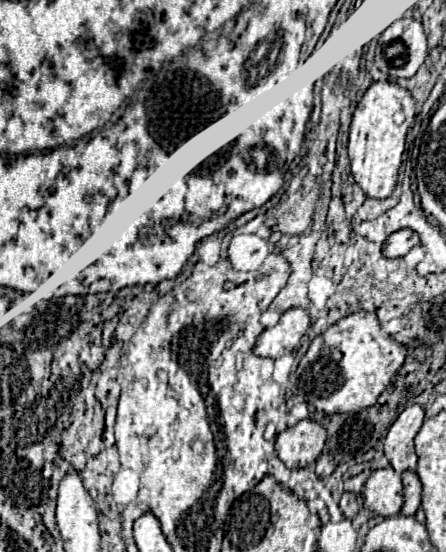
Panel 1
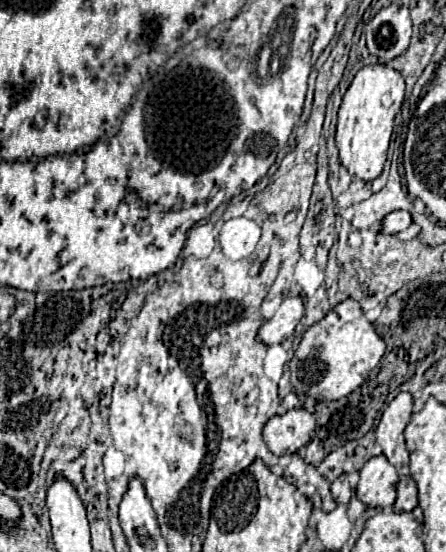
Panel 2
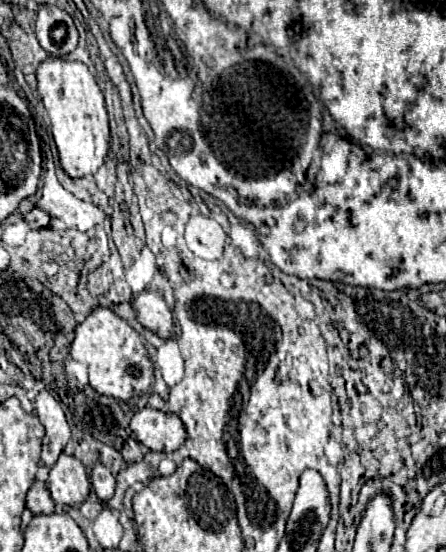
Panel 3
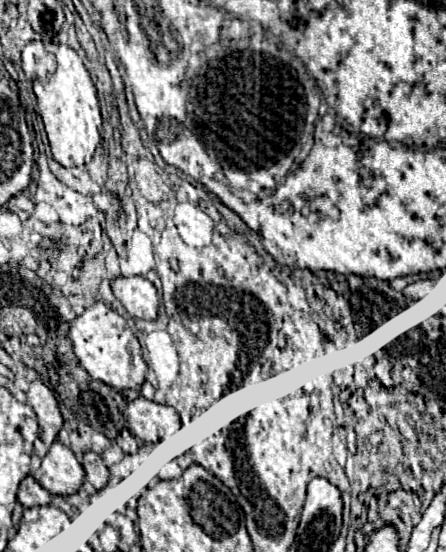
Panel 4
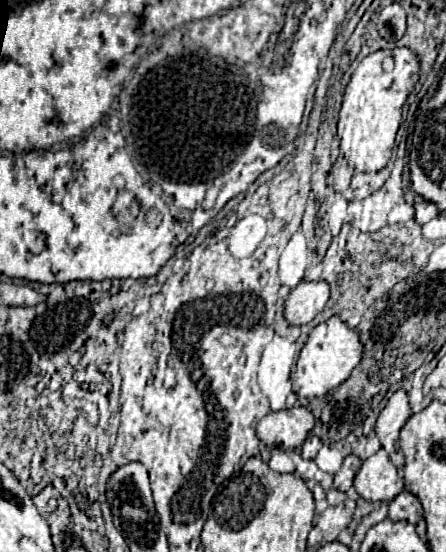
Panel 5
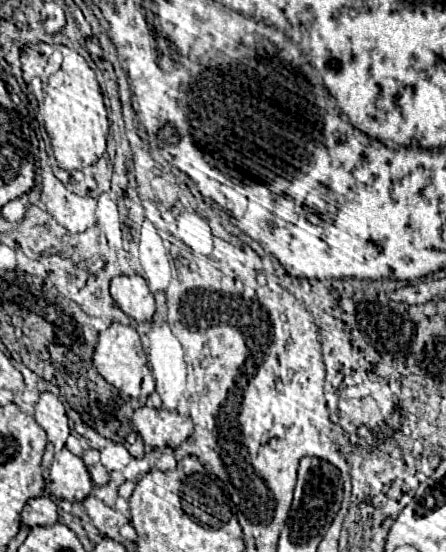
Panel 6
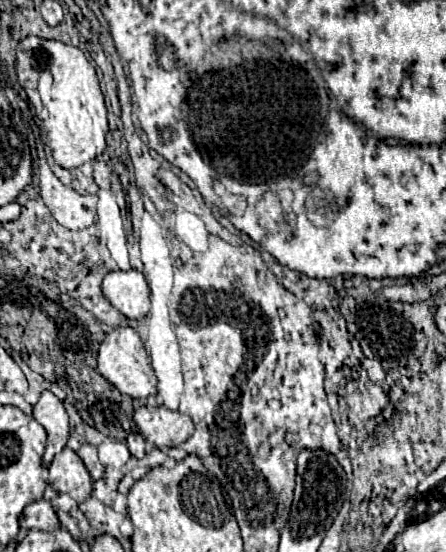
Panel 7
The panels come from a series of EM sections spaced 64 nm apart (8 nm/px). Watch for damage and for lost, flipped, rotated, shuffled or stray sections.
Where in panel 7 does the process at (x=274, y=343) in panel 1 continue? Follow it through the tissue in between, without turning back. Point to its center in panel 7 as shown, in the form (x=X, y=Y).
(x=127, y=291)

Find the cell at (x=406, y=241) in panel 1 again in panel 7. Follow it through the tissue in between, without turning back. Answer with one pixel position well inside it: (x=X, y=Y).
(x=12, y=212)

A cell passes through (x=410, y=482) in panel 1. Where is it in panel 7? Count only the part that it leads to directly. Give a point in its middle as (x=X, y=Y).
(x=41, y=515)

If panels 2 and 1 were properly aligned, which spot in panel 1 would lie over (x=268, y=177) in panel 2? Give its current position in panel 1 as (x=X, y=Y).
(x=281, y=193)

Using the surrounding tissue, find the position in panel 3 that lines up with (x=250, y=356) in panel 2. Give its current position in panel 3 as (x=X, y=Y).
(x=195, y=356)

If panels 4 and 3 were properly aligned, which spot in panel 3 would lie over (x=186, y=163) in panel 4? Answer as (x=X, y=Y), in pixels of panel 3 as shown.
(x=194, y=174)

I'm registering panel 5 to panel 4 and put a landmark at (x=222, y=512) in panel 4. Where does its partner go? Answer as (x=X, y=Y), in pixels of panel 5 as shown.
(x=229, y=504)

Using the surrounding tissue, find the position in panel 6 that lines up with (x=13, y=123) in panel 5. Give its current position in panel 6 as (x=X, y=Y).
(x=432, y=123)

